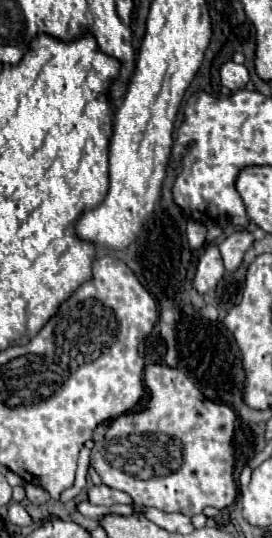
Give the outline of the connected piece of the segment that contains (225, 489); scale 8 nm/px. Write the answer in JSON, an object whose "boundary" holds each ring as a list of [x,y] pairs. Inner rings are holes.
{"boundary":[[[148,365],[144,369],[144,385],[150,393],[144,409],[114,419],[106,431],[104,441],[96,443],[90,453],[90,465],[102,477],[102,483],[128,493],[138,505],[156,507],[168,513],[184,513],[188,517],[202,513],[204,507],[224,509],[232,505],[238,491],[234,483],[232,445],[235,411],[224,403],[212,403],[182,371],[166,365]]]}

